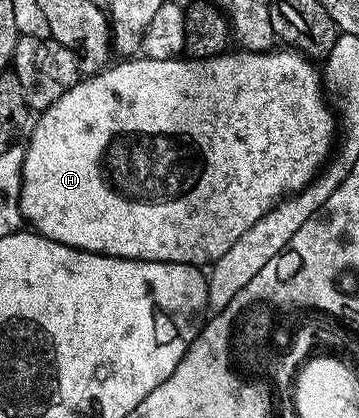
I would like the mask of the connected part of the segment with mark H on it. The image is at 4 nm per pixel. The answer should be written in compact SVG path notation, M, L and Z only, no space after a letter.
M292 49L268 51L230 50L210 59L147 59L129 57L121 64L110 65L104 71L82 78L59 101L40 112L32 124L29 143L24 144L25 160L21 166L21 213L24 222L37 234L75 249L93 251L120 259L146 259L152 263L191 263L212 265L259 217L277 206L290 193L302 191L317 178L323 164L330 158L339 135L339 119L329 112L325 100L323 75L314 60Z

